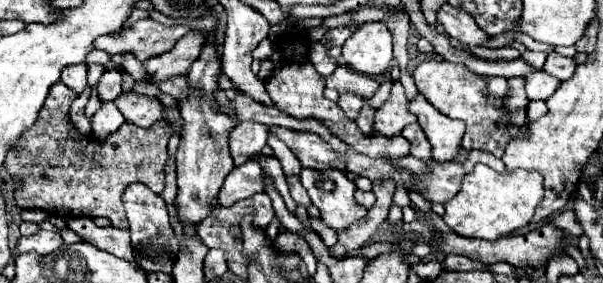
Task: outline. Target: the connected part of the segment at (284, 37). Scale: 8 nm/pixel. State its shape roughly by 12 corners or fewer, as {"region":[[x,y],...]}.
{"region":[[307,31],[275,39],[283,65],[267,77],[273,103],[317,119],[351,149],[381,159],[409,155],[405,137],[363,135],[309,61]]}

